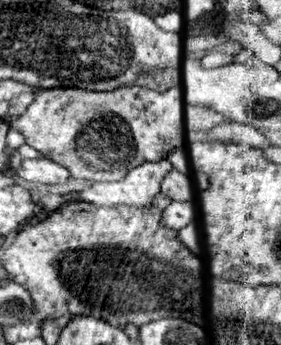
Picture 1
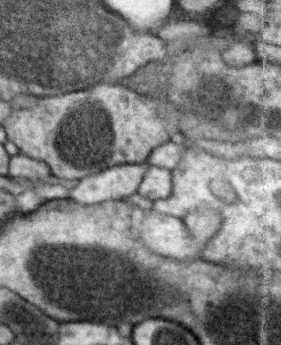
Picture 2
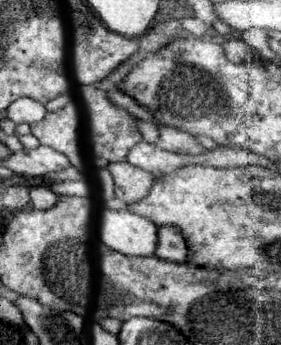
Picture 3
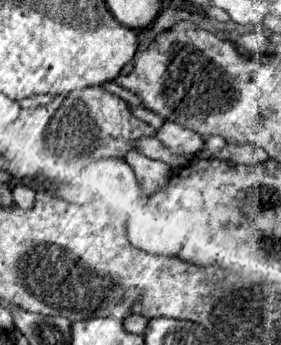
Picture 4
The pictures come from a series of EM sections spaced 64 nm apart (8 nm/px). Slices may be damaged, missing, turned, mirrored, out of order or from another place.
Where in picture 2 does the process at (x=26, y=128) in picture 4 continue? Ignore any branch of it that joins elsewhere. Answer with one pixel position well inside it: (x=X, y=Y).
(x=80, y=134)

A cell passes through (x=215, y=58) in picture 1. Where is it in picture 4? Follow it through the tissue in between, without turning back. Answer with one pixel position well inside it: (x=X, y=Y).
(x=252, y=44)

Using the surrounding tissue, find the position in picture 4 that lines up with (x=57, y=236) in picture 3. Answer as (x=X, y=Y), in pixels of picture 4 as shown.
(x=40, y=241)

